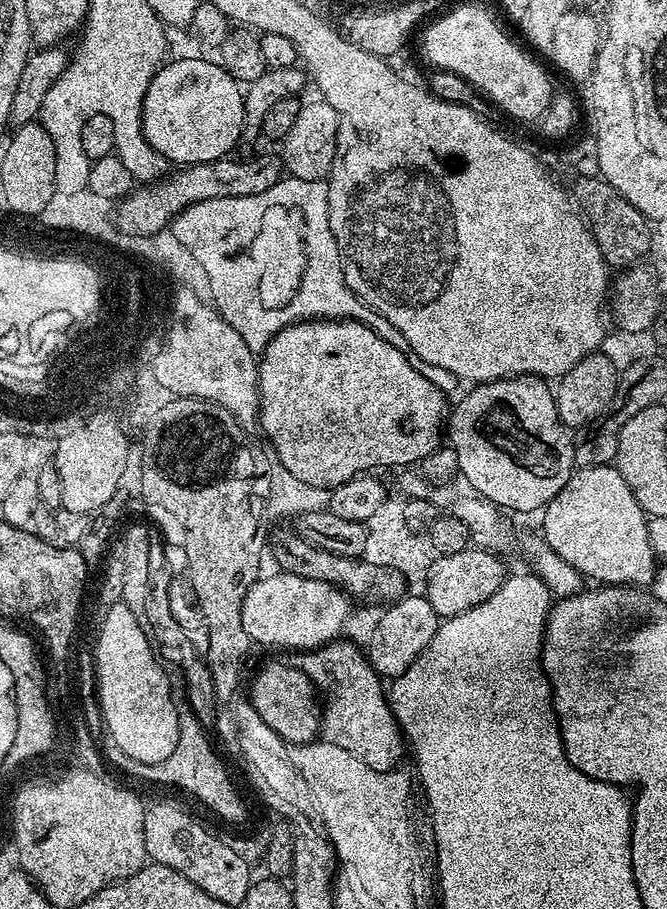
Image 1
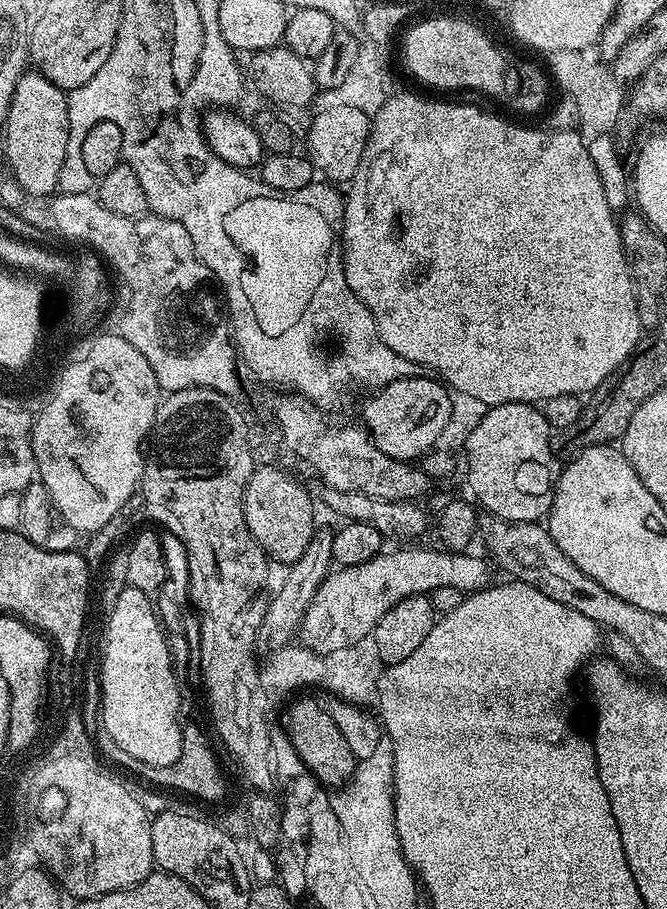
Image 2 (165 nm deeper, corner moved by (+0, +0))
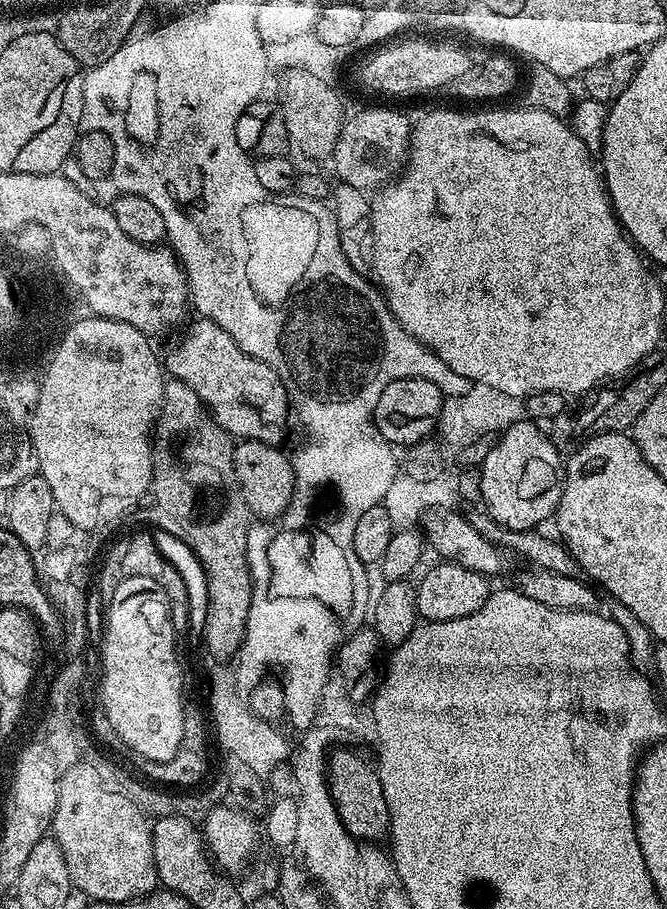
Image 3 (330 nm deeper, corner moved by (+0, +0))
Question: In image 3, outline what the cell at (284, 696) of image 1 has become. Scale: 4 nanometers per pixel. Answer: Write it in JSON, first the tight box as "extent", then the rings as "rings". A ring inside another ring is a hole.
{"extent":[327,746,390,842],"rings":[[[348,746],[333,747],[327,754],[327,786],[344,828],[357,842],[380,842],[390,832],[390,810],[382,794],[380,773]]]}

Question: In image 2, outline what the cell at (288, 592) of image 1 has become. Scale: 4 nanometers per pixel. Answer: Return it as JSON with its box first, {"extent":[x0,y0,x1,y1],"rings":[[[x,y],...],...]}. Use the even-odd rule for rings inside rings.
{"extent":[299,546,493,655],"rings":[[[404,546],[393,556],[381,554],[358,566],[337,567],[318,586],[305,616],[301,620],[299,643],[320,655],[336,651],[339,654],[355,646],[359,640],[373,635],[376,623],[402,598],[431,594],[442,586],[450,586],[462,594],[480,592],[493,583],[493,569],[483,555],[471,556],[471,551],[450,552],[436,548]]]}

